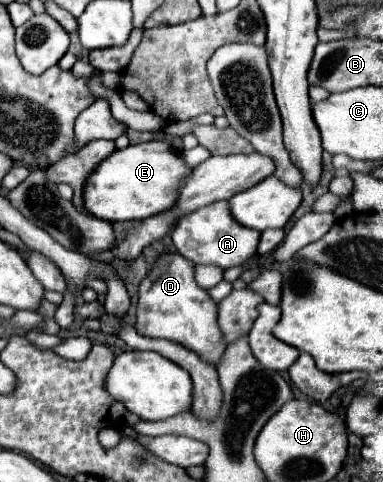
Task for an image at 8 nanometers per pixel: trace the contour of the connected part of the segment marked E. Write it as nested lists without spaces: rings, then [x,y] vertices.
[[[166,140],[142,142],[126,146],[108,156],[90,176],[84,188],[84,206],[96,218],[108,222],[144,220],[158,212],[168,212],[178,202],[182,180],[192,172],[182,154],[178,154]]]

